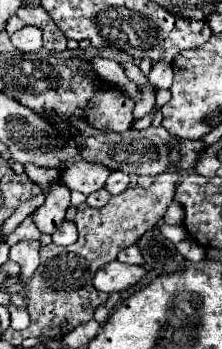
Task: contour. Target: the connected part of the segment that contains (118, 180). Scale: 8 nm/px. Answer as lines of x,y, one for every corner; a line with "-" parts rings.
114,171
114,173
108,177
108,181
106,181
104,187
106,187
112,195
118,195
118,193
122,193
124,189
128,189
128,185
130,185
130,177
128,177
126,173

